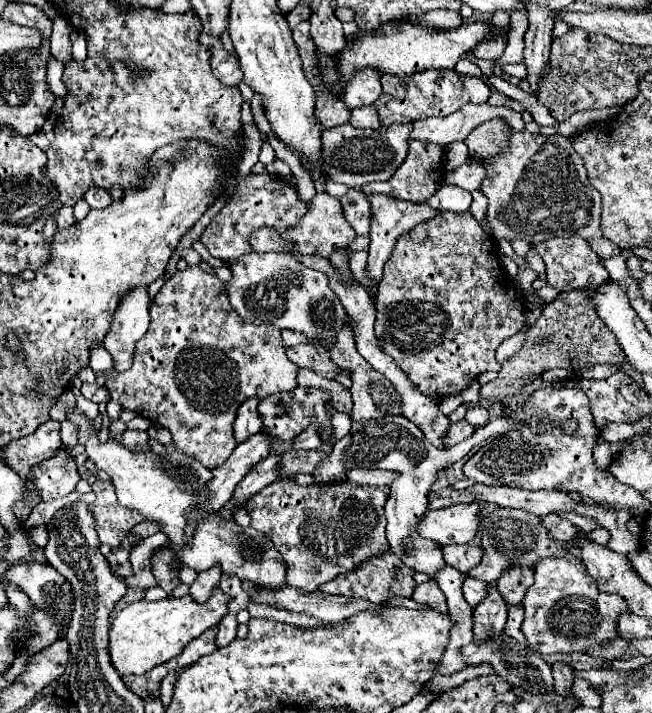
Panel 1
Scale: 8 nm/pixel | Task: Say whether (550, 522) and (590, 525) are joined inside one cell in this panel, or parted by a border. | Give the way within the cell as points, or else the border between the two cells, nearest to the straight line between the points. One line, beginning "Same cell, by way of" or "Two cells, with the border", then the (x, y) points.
Two cells, with the border (557, 513), (560, 517), (569, 519), (570, 523), (576, 525), (579, 533)

